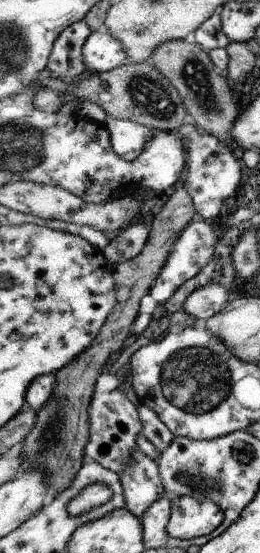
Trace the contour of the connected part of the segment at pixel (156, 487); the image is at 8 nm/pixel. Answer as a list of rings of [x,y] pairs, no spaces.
[[[140,449],[131,453],[131,460],[129,468],[118,476],[124,486],[126,508],[140,519],[148,506],[164,494],[164,487],[157,462]]]

